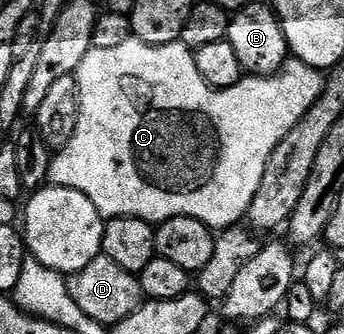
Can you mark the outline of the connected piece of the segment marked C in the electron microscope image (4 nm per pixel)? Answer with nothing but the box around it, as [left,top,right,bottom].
[48,37,325,229]

